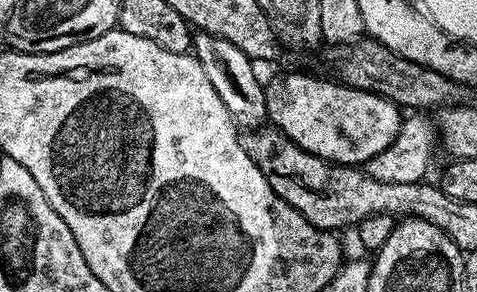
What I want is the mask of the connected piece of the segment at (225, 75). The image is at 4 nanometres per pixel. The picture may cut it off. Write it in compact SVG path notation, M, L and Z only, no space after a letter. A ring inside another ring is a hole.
M201 31L194 37L194 55L202 63L202 71L206 71L210 87L218 91L218 99L222 99L226 111L237 126L244 128L245 125L245 130L255 131L268 121L265 86L256 78L257 66L252 58L247 57L238 47L234 47L234 43Z

